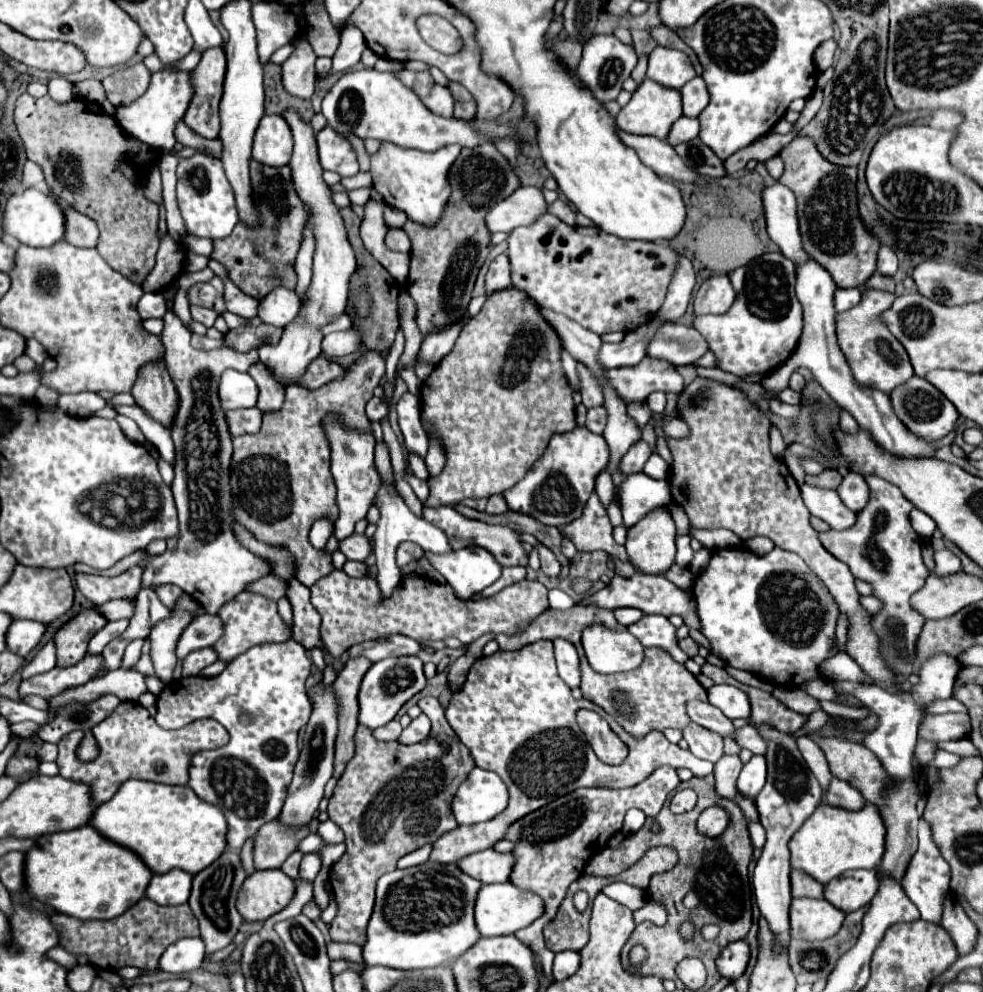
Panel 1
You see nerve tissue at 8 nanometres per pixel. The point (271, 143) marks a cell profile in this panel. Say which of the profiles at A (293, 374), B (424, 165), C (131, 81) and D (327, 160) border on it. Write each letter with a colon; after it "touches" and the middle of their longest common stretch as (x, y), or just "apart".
A: touches (292, 136)
B: apart
C: apart
D: apart

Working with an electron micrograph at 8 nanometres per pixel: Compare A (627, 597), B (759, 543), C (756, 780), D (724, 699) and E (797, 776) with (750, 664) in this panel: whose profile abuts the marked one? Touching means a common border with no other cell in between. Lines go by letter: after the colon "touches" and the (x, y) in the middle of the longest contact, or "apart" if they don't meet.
A: touches (696, 610)
B: touches (757, 553)
C: apart
D: apart
E: apart

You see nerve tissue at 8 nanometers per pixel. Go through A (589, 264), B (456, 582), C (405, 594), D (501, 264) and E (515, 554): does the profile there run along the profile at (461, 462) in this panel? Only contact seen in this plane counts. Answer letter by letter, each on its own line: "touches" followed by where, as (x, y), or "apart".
A: touches (528, 294)
B: apart
C: apart
D: touches (499, 289)
E: touches (436, 505)

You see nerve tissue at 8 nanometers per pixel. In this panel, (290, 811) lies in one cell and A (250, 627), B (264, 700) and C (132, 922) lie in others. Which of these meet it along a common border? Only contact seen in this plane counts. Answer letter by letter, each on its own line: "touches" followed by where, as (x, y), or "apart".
A: apart
B: touches (289, 784)
C: apart

